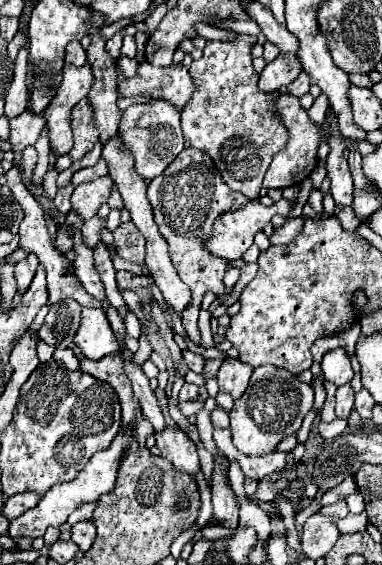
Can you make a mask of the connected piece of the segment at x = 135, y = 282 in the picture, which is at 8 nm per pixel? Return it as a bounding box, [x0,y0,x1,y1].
[116,273,154,293]

